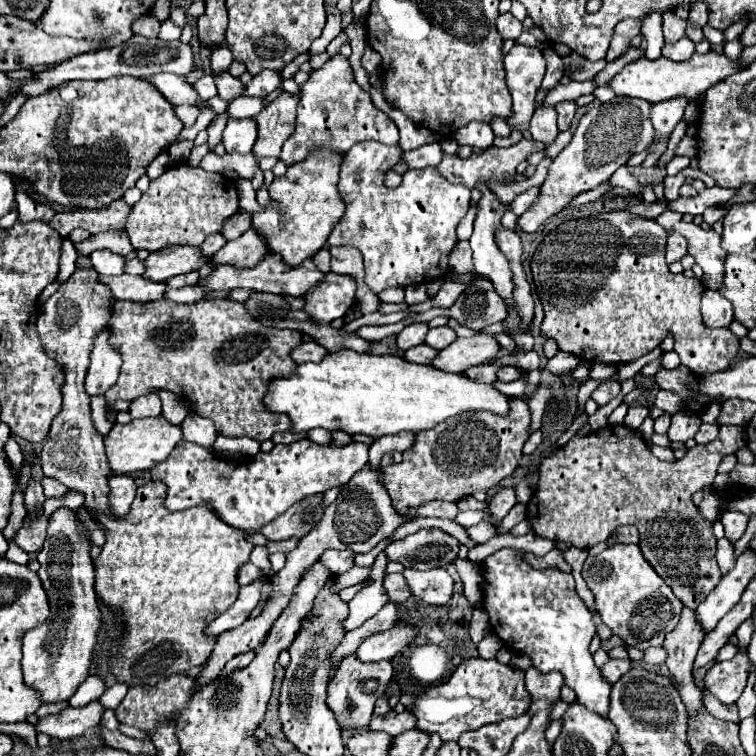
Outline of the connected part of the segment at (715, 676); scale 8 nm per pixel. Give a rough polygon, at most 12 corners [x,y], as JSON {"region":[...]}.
{"region":[[749,654],[715,662],[705,688],[723,704],[741,696],[749,678]]}

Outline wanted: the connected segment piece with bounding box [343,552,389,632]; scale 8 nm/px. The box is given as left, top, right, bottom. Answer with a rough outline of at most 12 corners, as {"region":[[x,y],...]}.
{"region":[[381,552],[367,584],[349,600],[349,632],[375,616],[387,594],[383,590],[387,558]]}

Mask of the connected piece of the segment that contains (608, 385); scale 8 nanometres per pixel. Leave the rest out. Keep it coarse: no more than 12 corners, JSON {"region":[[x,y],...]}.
{"region":[[615,380],[601,382],[591,398],[605,406],[621,392]]}

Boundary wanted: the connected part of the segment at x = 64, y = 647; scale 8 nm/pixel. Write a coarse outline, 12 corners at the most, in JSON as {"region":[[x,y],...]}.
{"region":[[73,510],[37,556],[51,618],[23,634],[25,684],[67,702],[101,630],[95,566]]}

